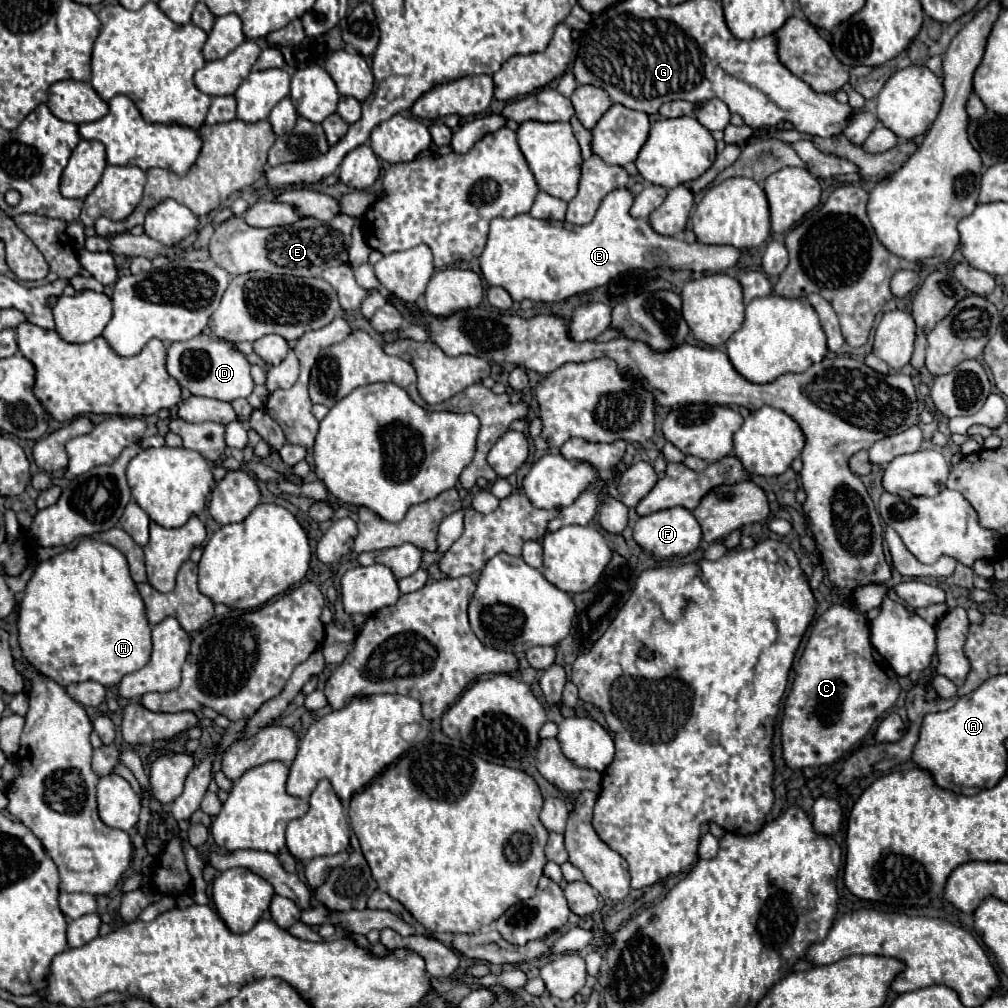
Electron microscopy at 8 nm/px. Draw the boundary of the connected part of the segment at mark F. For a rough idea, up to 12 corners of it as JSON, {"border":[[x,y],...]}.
{"border":[[672,507],[640,517],[634,539],[654,557],[698,549],[700,523]]}

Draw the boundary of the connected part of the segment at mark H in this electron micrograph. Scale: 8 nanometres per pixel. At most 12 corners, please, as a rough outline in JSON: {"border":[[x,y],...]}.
{"border":[[94,539],[40,563],[22,655],[68,687],[150,659],[124,555]]}

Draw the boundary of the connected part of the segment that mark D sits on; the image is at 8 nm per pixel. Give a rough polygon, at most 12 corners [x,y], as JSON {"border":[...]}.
{"border":[[228,341],[172,343],[168,373],[192,395],[232,401],[254,389]]}

